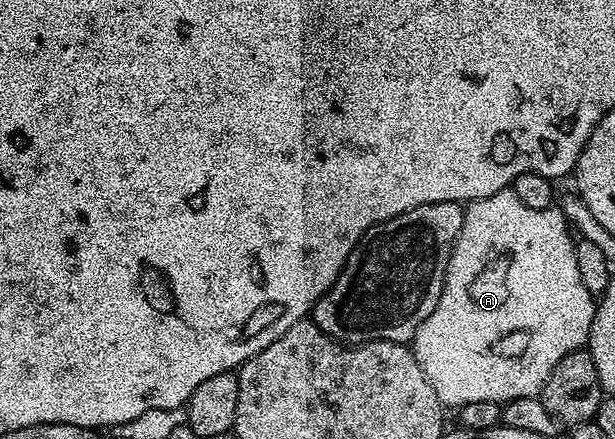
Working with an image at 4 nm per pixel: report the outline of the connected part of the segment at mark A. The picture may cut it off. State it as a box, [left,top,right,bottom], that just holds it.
[412,190,596,406]

